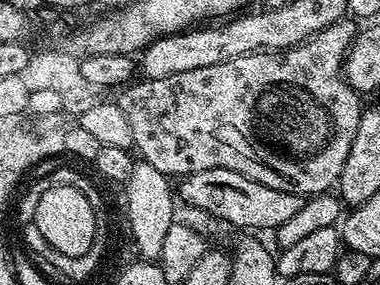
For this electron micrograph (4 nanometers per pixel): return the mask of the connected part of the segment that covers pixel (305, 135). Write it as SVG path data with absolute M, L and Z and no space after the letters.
M347 17L328 25L311 39L300 45L289 47L286 51L256 51L253 55L236 57L232 61L220 61L220 65L207 65L204 69L188 69L188 73L172 73L172 77L139 78L131 81L117 92L116 102L124 109L124 117L128 117L128 126L134 138L133 150L139 151L141 158L148 165L160 169L167 177L185 177L192 173L200 173L204 169L232 169L236 173L244 173L252 181L260 181L260 185L272 185L272 189L284 189L288 193L296 193L303 197L327 194L337 184L340 169L344 169L344 161L348 158L348 149L352 149L352 137L356 137L356 125L360 125L360 117L364 110L359 92L348 85L344 74L346 53L350 50L356 34L356 23Z

